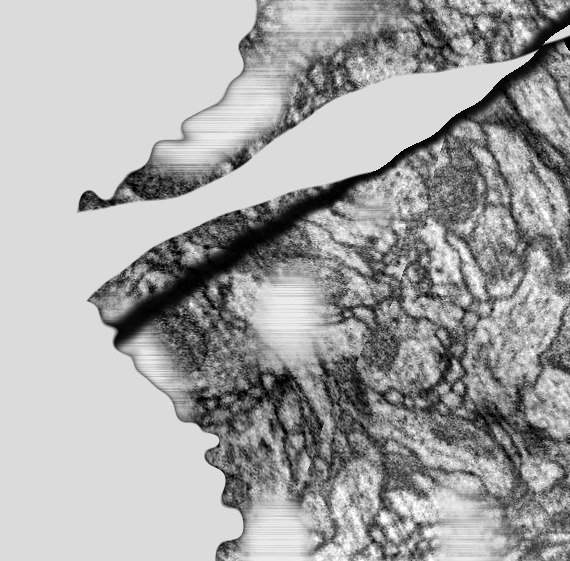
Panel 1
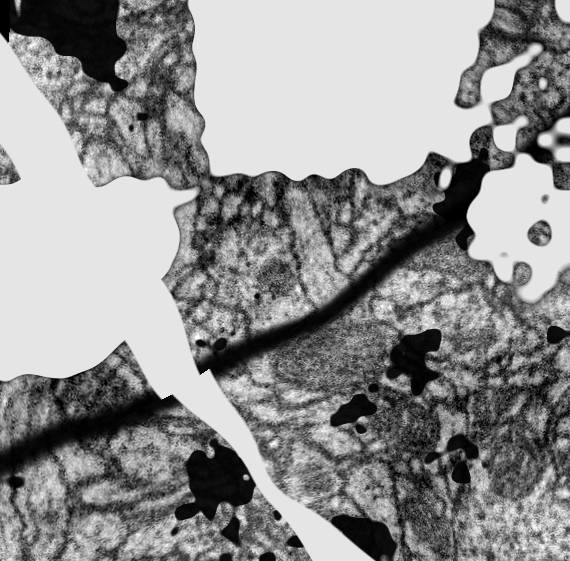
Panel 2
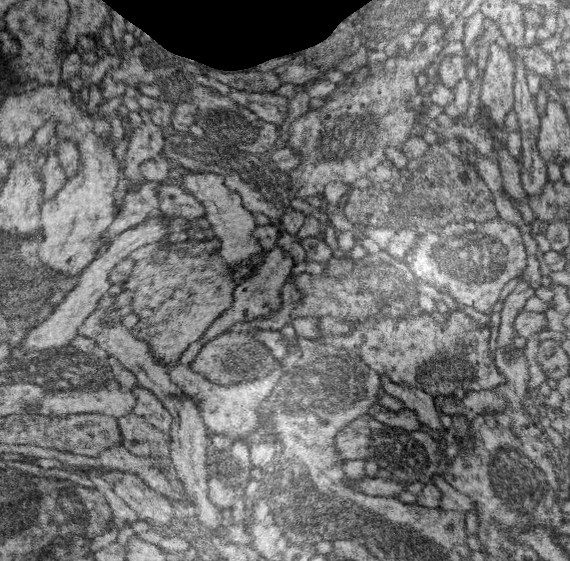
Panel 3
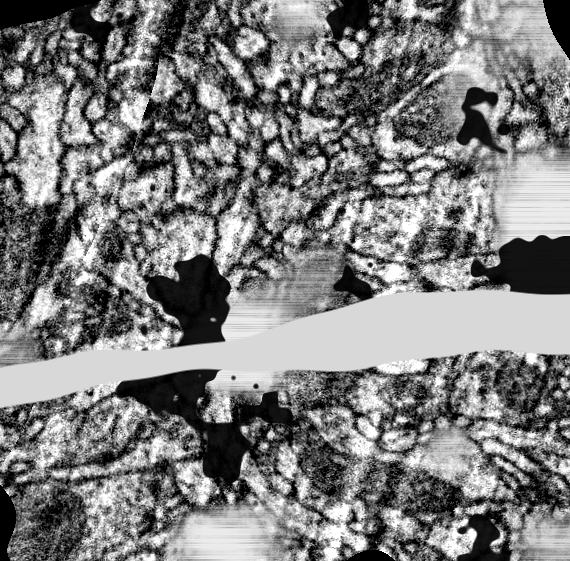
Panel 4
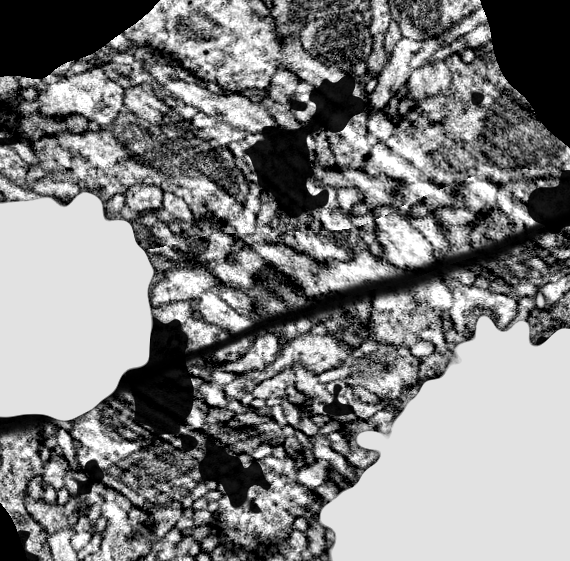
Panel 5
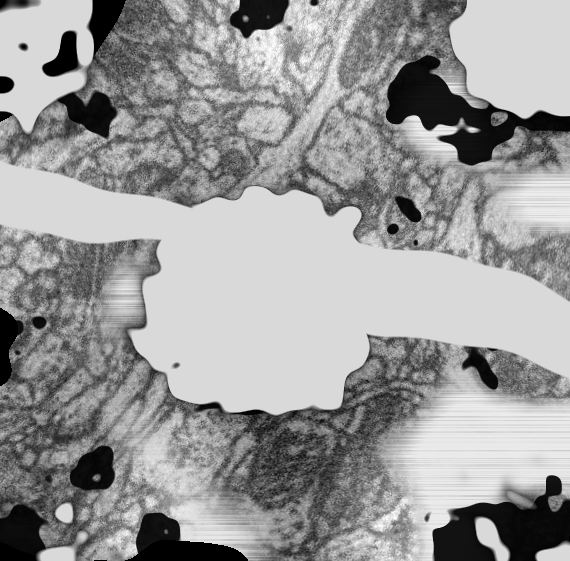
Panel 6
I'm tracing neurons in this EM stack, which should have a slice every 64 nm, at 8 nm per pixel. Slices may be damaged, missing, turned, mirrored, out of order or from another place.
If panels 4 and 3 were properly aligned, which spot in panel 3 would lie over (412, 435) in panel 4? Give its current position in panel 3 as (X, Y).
(405, 488)

